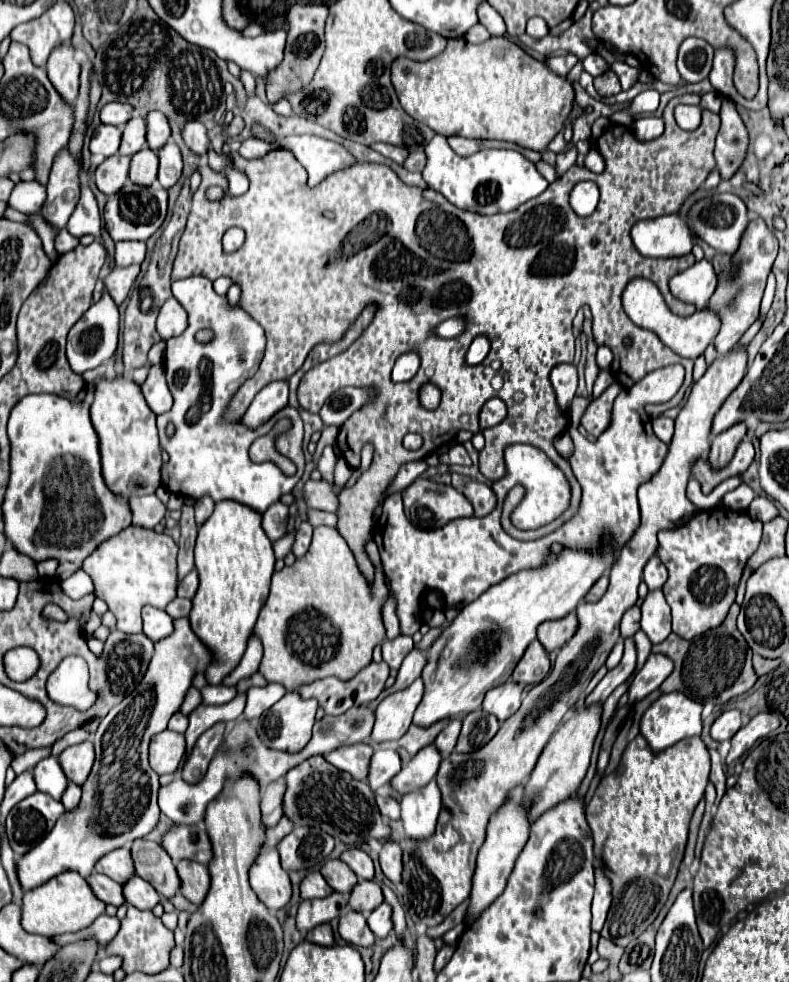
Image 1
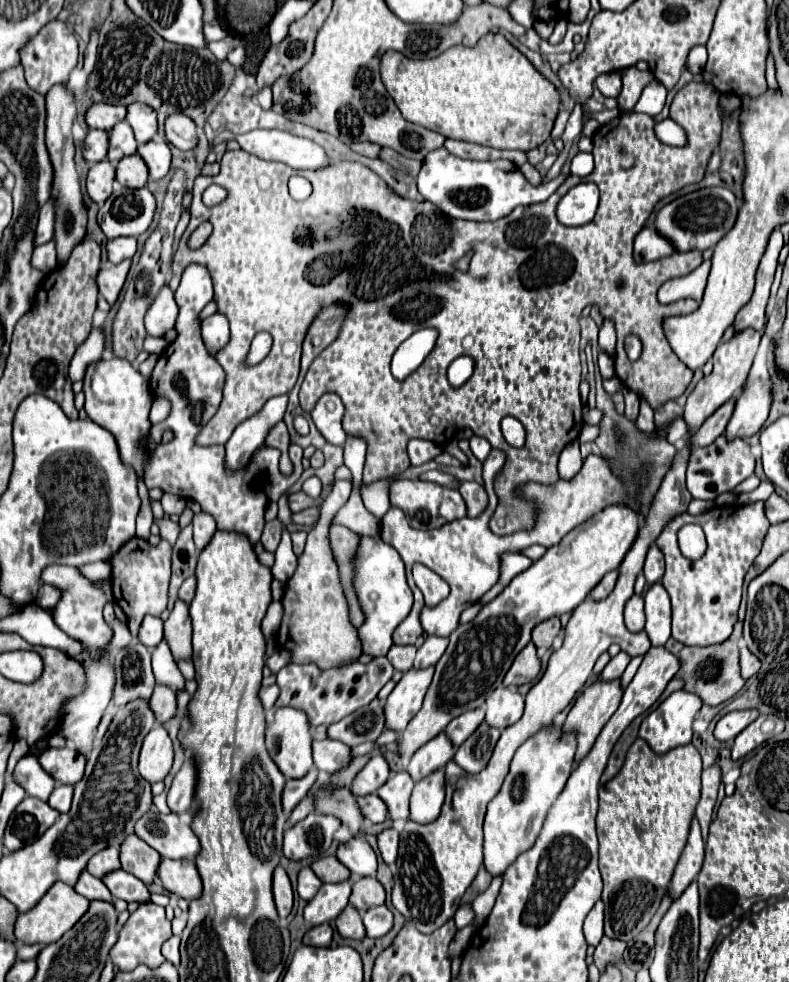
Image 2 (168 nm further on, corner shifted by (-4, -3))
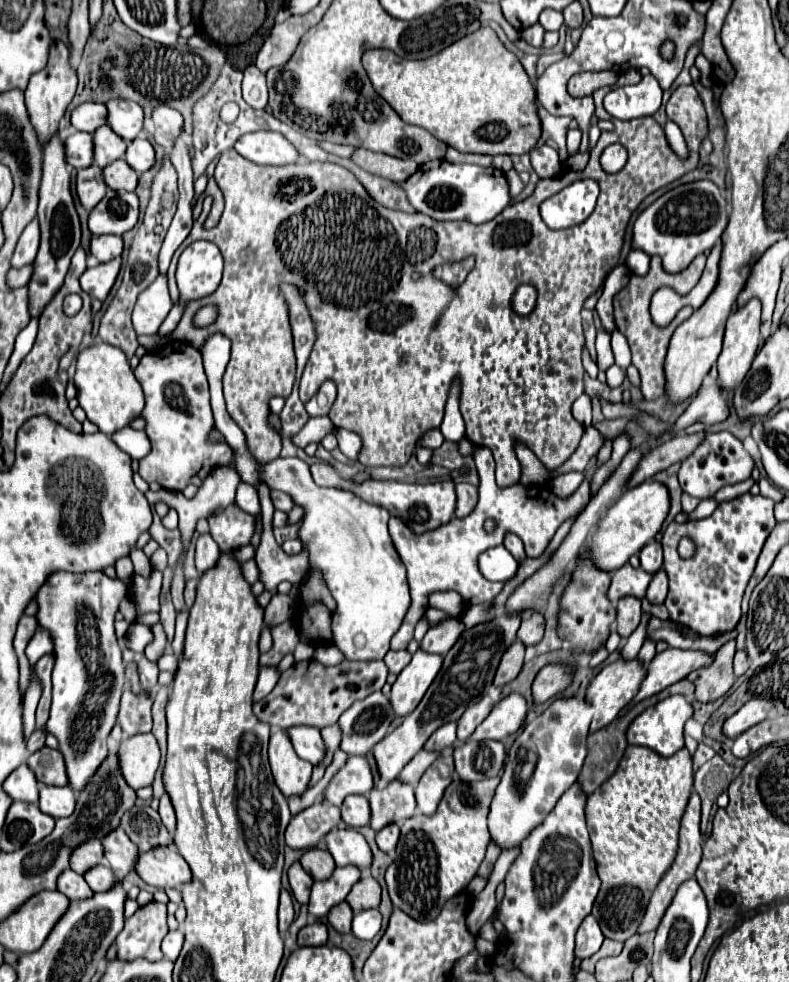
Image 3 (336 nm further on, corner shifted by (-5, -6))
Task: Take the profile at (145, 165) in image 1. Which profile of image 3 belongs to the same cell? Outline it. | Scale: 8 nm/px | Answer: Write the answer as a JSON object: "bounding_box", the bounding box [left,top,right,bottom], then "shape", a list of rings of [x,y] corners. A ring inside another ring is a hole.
{"bounding_box":[103,160,139,192],"shape":[[[115,160],[109,166],[105,166],[103,178],[105,178],[109,188],[129,190],[129,192],[133,192],[137,188],[137,182],[139,182],[137,172],[133,172],[133,168],[125,160]]]}

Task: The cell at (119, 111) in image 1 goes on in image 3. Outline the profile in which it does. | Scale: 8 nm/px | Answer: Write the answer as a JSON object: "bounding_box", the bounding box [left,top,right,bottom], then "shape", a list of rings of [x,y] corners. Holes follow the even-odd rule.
{"bounding_box":[71,102,107,132],"shape":[[[85,102],[73,110],[71,124],[75,126],[75,130],[95,132],[99,126],[107,124],[107,106],[95,104],[95,102]]]}

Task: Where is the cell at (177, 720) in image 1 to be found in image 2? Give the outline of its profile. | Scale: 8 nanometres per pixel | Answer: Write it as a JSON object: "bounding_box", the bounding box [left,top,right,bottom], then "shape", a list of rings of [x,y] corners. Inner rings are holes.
{"bounding_box":[150,685,176,723],"shape":[[[156,685],[150,697],[150,703],[156,715],[156,721],[166,723],[176,713],[176,691],[172,691],[172,687],[168,685]]]}

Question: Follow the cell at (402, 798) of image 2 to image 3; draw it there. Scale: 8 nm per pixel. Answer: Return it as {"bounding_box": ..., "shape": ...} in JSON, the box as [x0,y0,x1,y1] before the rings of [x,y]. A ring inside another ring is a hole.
{"bounding_box":[369,778,415,830],"shape":[[[399,778],[391,780],[385,788],[373,788],[369,796],[373,820],[371,828],[381,830],[387,824],[401,824],[415,814],[415,796],[413,786],[399,782]]]}

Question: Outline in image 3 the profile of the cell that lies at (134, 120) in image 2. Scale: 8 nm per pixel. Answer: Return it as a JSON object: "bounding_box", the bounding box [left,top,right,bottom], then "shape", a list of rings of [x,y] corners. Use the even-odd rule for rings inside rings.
{"bounding_box":[109,100,143,142],"shape":[[[117,100],[117,102],[109,102],[109,126],[121,136],[125,138],[125,142],[131,142],[139,136],[139,132],[143,130],[143,108],[137,102],[129,102],[129,100]]]}

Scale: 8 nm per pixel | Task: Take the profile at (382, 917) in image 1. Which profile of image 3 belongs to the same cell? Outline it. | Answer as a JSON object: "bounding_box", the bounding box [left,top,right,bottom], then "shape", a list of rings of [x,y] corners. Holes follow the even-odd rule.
{"bounding_box":[353,910,381,940],"shape":[[[363,910],[353,918],[353,934],[359,940],[371,940],[381,930],[381,912],[379,910]]]}

